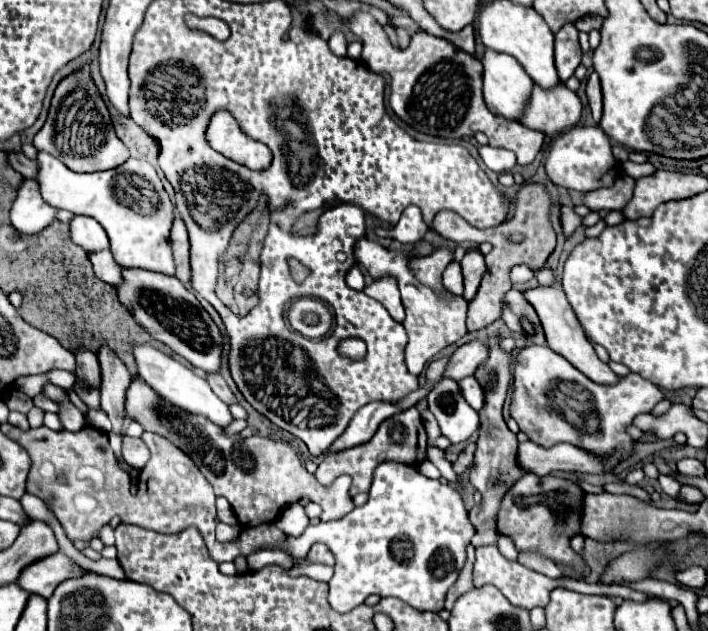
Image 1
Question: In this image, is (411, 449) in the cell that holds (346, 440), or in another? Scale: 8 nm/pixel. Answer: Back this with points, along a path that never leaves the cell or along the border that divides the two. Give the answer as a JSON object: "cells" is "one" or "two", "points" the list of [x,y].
{"cells":"two","points":[[329,451],[343,452],[348,450],[348,448],[369,442],[384,420],[404,410],[414,408]]}

